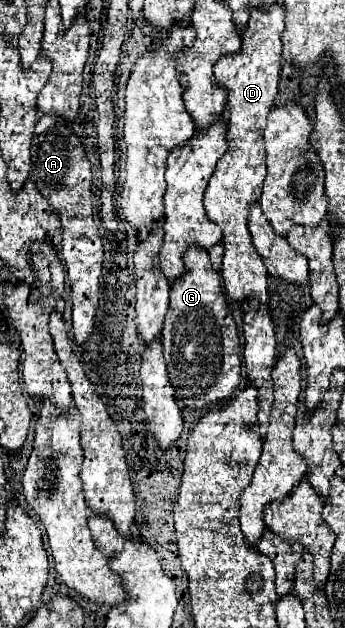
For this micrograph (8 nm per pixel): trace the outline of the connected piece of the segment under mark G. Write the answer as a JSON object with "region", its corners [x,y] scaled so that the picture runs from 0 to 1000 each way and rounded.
{"region":[[[545,393],[533,422],[533,438],[493,457],[493,489],[470,524],[470,543],[516,645],[533,651],[586,651],[672,632],[684,623],[696,610],[696,540],[643,463],[638,438],[614,428],[603,400]]]}

